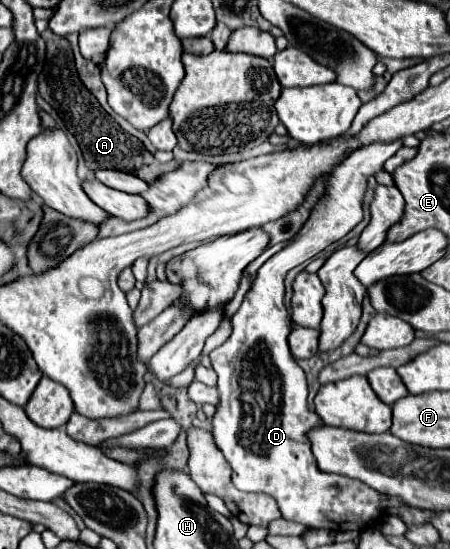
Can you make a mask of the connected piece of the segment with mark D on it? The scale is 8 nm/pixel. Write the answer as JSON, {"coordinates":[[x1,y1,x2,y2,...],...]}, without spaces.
{"coordinates":[[400,141,372,143,370,147,354,151,334,169,334,175,328,175,324,199,314,205,308,223,304,223,298,235,256,271,252,289,246,293,240,309,230,317,230,337,210,353,220,391,220,407,212,419,214,437,232,467,232,483,244,493,274,497,284,519,312,529,328,529,334,533,362,531,374,527,380,515,394,507,400,509,404,523,428,523,434,513,408,507,400,499,382,495,362,481,318,469,308,443,308,429,322,425,322,419,308,409,306,375,288,347,292,319,284,307,286,273,342,239,362,221,362,199,368,177,382,171,384,161,400,147]]}

